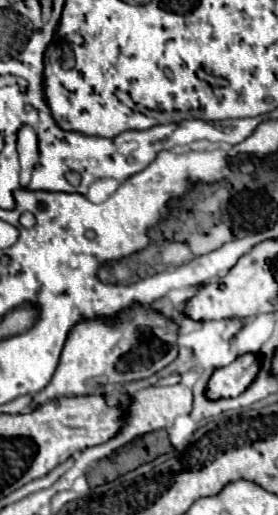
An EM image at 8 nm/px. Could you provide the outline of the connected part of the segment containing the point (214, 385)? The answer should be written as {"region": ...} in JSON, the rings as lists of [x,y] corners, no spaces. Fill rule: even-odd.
{"region":[[[245,353],[237,357],[233,363],[229,363],[227,367],[215,369],[215,373],[209,379],[205,397],[213,401],[223,399],[223,397],[237,397],[249,387],[249,383],[253,381],[257,373],[259,373],[257,355]]]}

